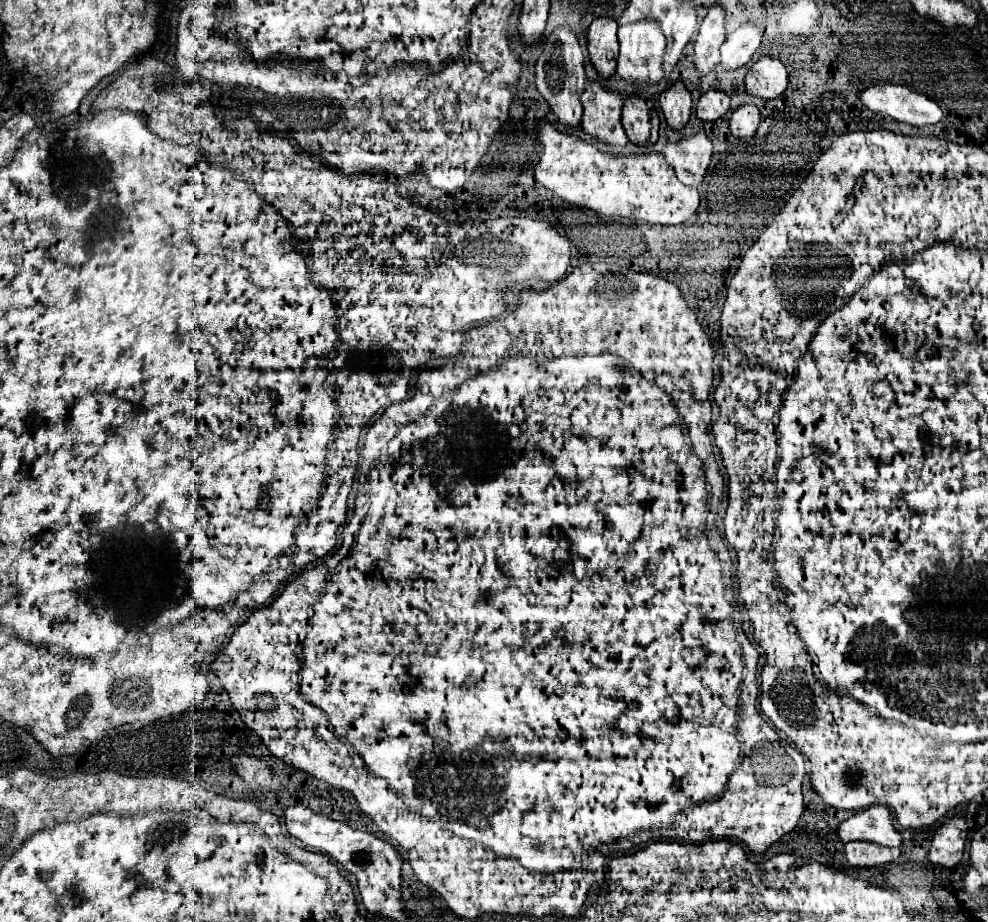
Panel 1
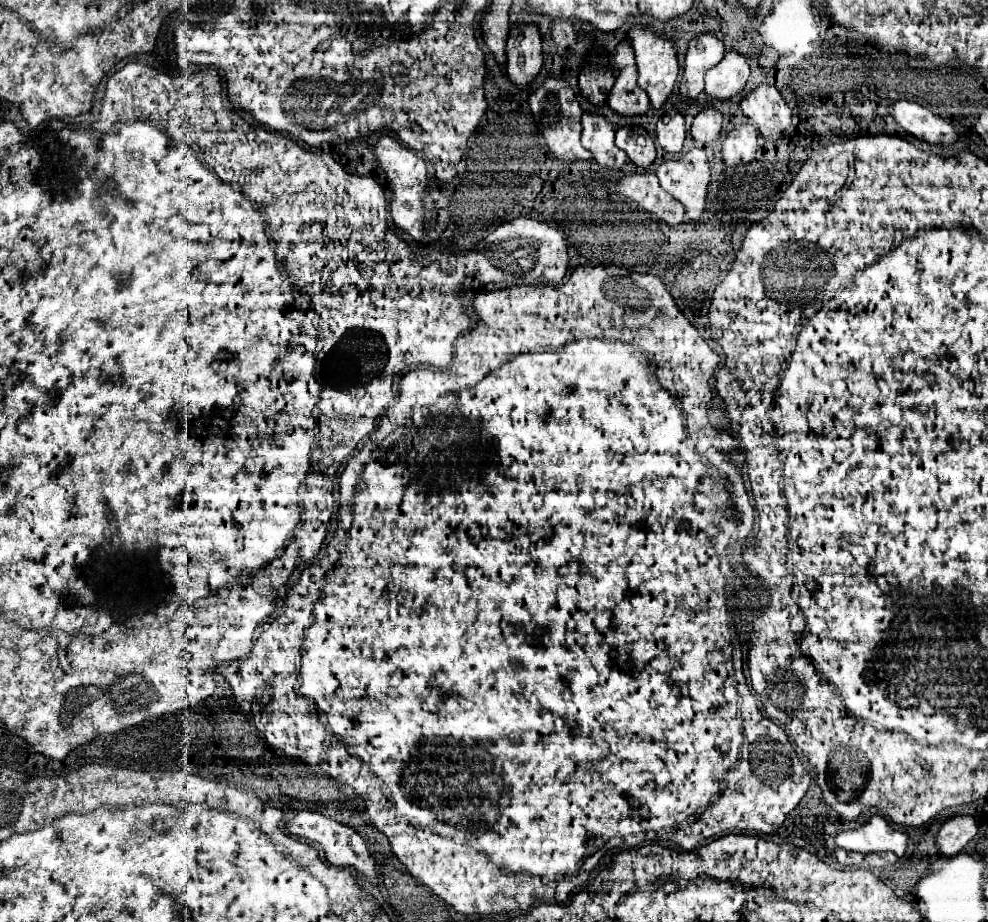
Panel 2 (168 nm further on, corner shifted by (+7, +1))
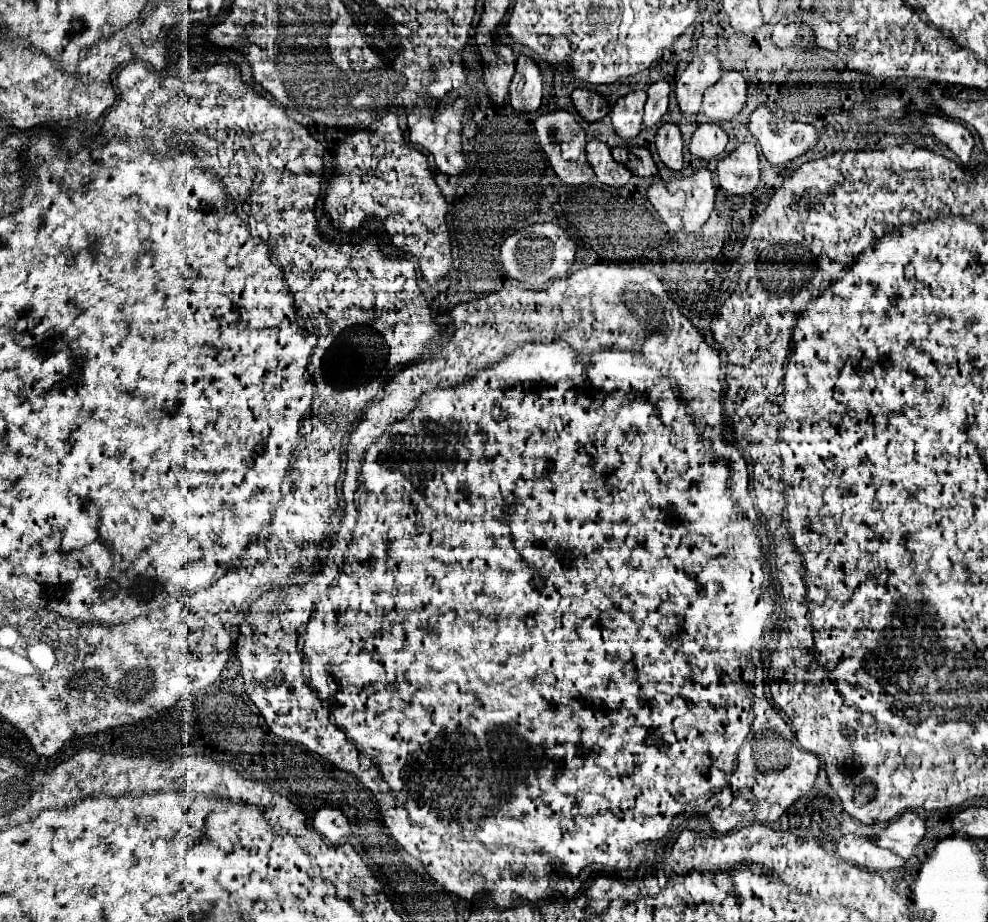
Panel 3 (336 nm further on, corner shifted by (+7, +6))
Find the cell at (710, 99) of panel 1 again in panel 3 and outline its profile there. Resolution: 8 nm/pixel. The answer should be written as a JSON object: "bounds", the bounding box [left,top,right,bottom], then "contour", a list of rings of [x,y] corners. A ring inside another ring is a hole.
{"bounds":[688,123,728,161],"contour":[[[704,123],[694,131],[688,149],[696,159],[712,161],[724,153],[726,143],[728,143],[728,135],[718,125]]]}

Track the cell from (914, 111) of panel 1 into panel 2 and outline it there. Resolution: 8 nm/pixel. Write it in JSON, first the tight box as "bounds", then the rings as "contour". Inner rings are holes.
{"bounds":[890,100,958,144],"contour":[[[896,100],[890,104],[890,114],[902,126],[908,134],[930,142],[930,144],[952,144],[958,134],[952,128],[950,122],[946,122],[942,116],[932,114],[928,108],[908,102],[908,100]]]}

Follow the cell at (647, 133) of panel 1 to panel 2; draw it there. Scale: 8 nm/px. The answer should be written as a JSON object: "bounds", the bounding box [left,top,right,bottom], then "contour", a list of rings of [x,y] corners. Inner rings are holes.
{"bounds":[616,126,656,168],"contour":[[[620,126],[616,130],[616,146],[622,148],[628,154],[628,158],[640,168],[646,168],[656,160],[654,140],[644,128],[634,130],[628,126]]]}

